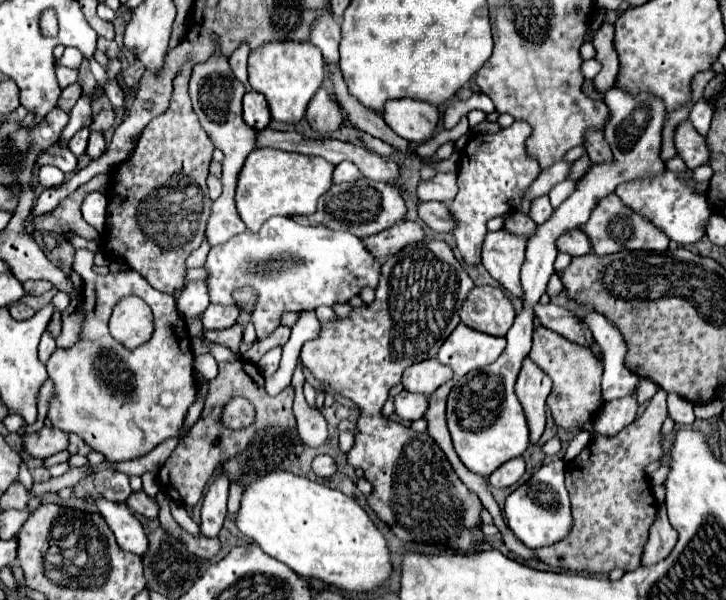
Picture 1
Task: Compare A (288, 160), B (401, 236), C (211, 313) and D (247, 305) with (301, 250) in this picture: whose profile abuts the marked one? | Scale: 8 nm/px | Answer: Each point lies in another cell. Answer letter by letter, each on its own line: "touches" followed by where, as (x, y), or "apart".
A: touches (268, 219)
B: touches (369, 252)
C: touches (222, 303)
D: touches (236, 301)

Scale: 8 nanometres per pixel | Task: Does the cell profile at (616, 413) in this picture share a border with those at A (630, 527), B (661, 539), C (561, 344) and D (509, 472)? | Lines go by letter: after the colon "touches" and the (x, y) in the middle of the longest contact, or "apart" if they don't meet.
A: touches (616, 433)
B: apart
C: touches (599, 411)
D: apart

